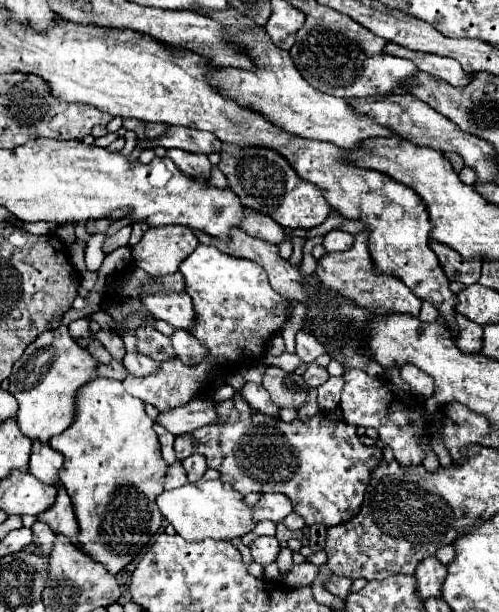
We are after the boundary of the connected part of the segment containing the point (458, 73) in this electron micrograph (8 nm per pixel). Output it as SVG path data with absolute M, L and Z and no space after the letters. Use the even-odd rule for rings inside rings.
M387 43L383 51L387 55L411 59L421 71L427 71L427 73L447 81L453 87L463 87L469 81L469 75L461 69L461 65L455 59L447 59L447 57L431 55L431 53L415 53L411 49L403 49L401 45L395 45L395 43Z

